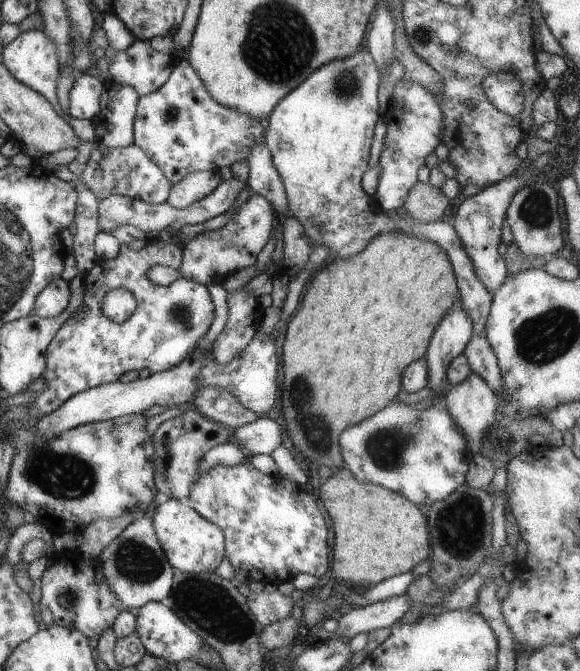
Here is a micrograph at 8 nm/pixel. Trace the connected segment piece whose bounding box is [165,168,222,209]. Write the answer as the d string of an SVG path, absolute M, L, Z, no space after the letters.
M217 168L209 172L193 172L171 185L165 204L171 208L188 207L191 202L205 198L222 180Z

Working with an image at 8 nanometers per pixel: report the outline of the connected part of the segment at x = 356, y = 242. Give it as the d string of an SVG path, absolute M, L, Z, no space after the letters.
M360 48L353 53L353 56L331 60L313 70L269 113L264 121L263 141L269 149L271 162L281 177L289 215L295 217L304 228L309 238L309 245L313 246L313 249L316 246L325 246L329 252L328 256L332 256L334 260L361 252L373 236L389 230L405 232L405 235L409 234L417 240L435 242L449 258L459 291L459 306L473 324L472 336L483 335L493 294L487 292L487 288L477 280L468 253L465 252L450 221L437 219L420 223L402 213L386 214L377 206L373 196L368 196L361 188L361 176L367 170L367 160L369 160L373 126L379 116L376 94L379 81L379 68L375 66L371 54L366 48Z

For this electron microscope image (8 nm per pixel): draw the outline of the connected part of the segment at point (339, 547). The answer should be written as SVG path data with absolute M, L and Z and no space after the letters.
M343 466L328 477L317 489L316 497L323 502L333 526L333 559L331 579L352 587L371 586L386 578L411 571L421 560L429 558L430 545L426 530L426 518L416 504L398 492L371 483L357 482L349 469Z

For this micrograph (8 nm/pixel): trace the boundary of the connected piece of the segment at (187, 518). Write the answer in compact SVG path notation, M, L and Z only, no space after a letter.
M168 499L153 510L151 526L159 541L161 550L167 557L167 562L175 571L183 572L213 572L224 557L224 540L221 530L199 516L184 501Z

